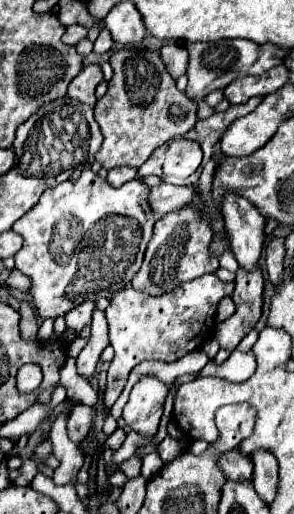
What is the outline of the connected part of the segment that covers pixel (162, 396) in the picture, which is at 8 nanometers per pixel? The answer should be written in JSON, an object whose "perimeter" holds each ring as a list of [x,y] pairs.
{"perimeter":[[[144,375],[130,393],[130,399],[124,407],[124,421],[130,429],[154,435],[162,417],[164,401],[168,395],[168,387],[154,375]]]}

